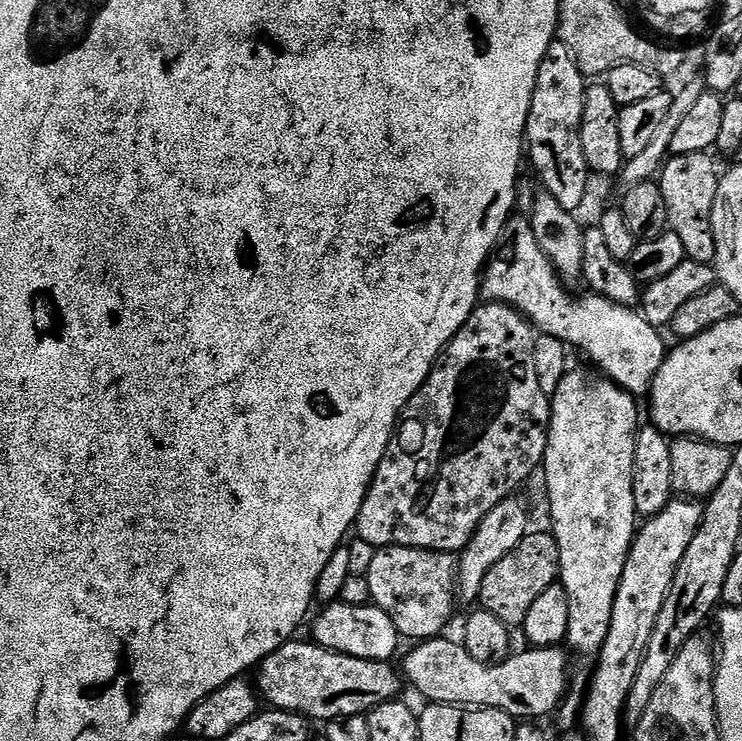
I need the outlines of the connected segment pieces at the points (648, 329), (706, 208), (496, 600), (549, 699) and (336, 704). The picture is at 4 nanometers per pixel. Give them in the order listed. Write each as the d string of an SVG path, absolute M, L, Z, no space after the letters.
M513 215L504 226L502 240L484 270L483 299L517 308L543 335L558 338L573 349L581 348L603 375L625 388L631 396L647 397L666 355L661 329L653 326L643 311L635 307L616 304L595 294L587 294L581 300L571 296L564 289L565 281L558 275L555 265L542 246L538 246L527 215Z
M708 152L672 156L658 173L658 183L662 190L662 198L666 198L669 229L674 234L678 234L678 238L682 238L682 246L686 246L686 254L689 260L706 262L707 264L712 264L716 259L712 215L714 214L714 198L718 194L718 186L722 175L721 169L716 169L716 164L710 157L711 155Z
M533 531L525 536L502 562L490 566L486 578L482 578L482 590L478 601L485 612L494 614L494 618L502 621L509 630L519 629L526 622L526 614L530 614L530 606L551 584L557 583L560 575L560 555L558 542L551 531Z
M433 638L417 643L404 660L402 676L434 704L459 704L474 708L500 708L514 718L548 716L559 709L568 695L569 653L563 647L533 648L507 656L501 664L478 662L464 649L463 643Z
M300 639L283 644L258 666L254 683L265 705L282 712L296 712L313 721L327 722L339 716L367 714L401 695L402 676L397 669L395 672L391 668L391 663L350 658L326 650L321 644Z

